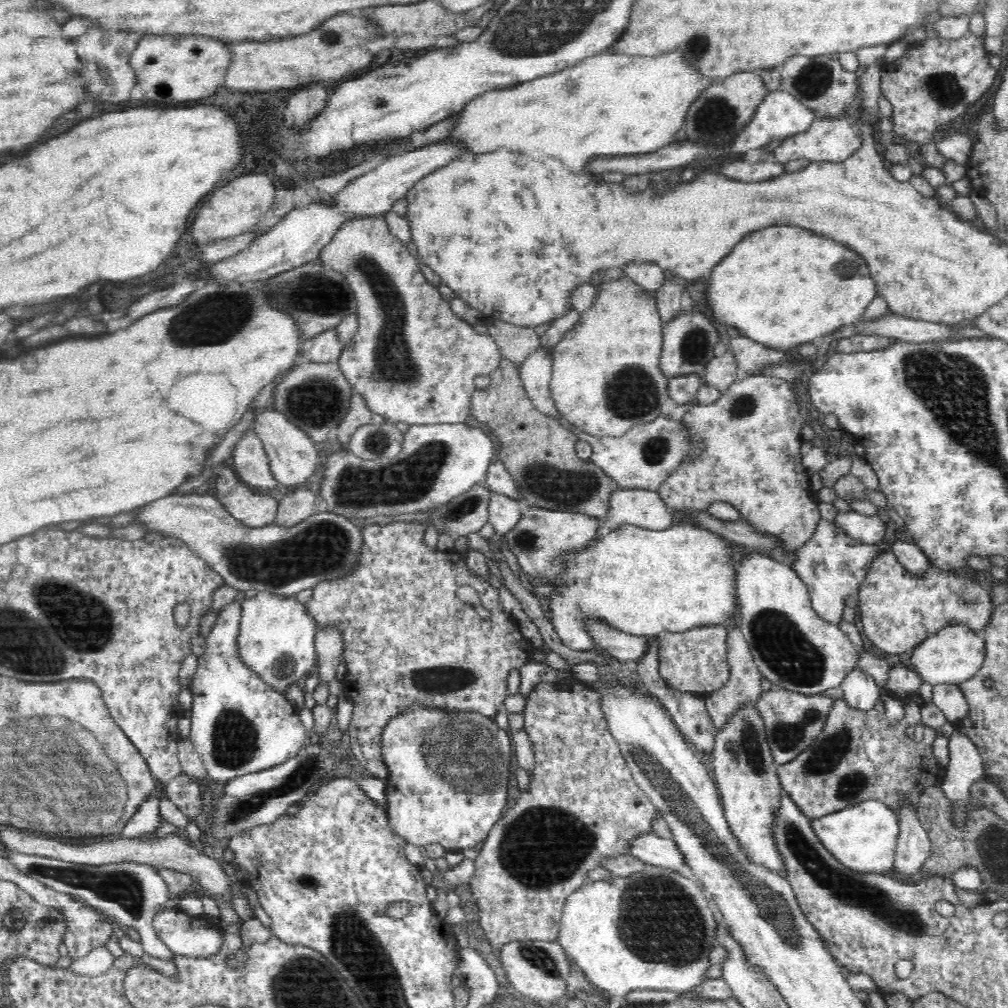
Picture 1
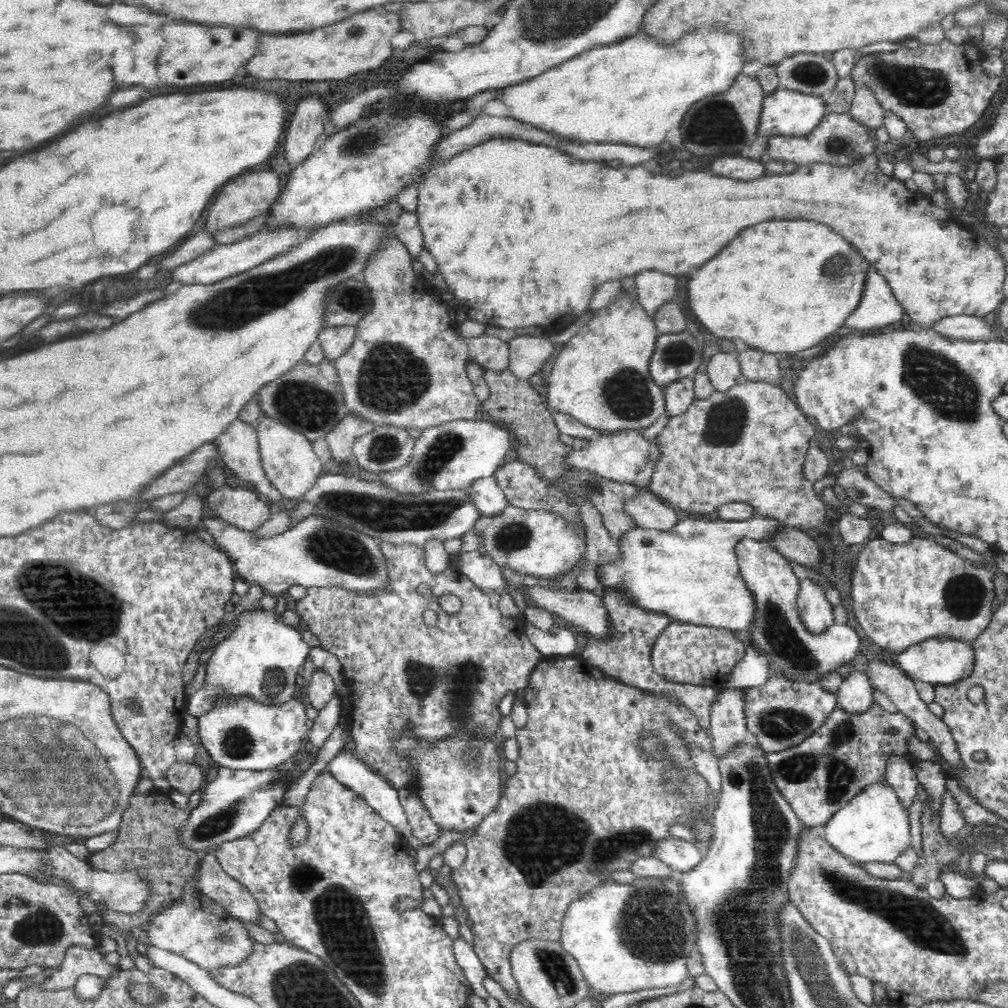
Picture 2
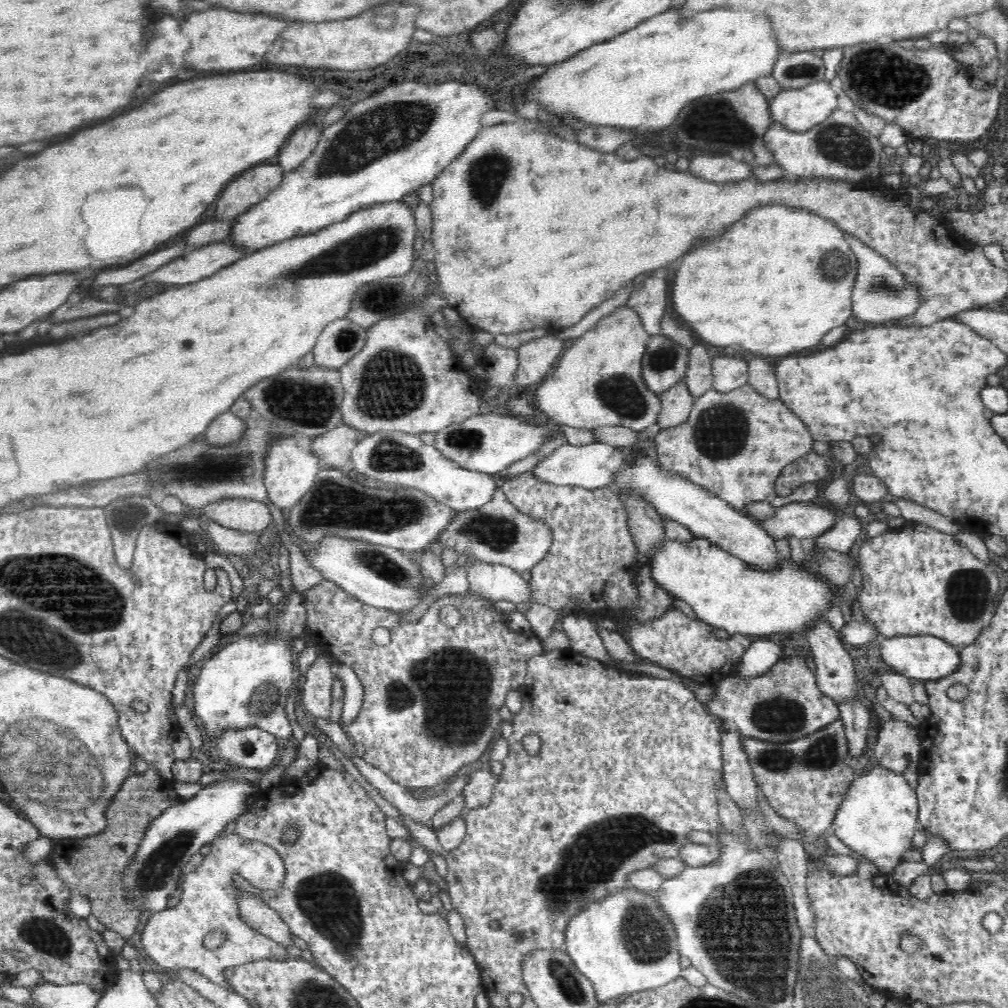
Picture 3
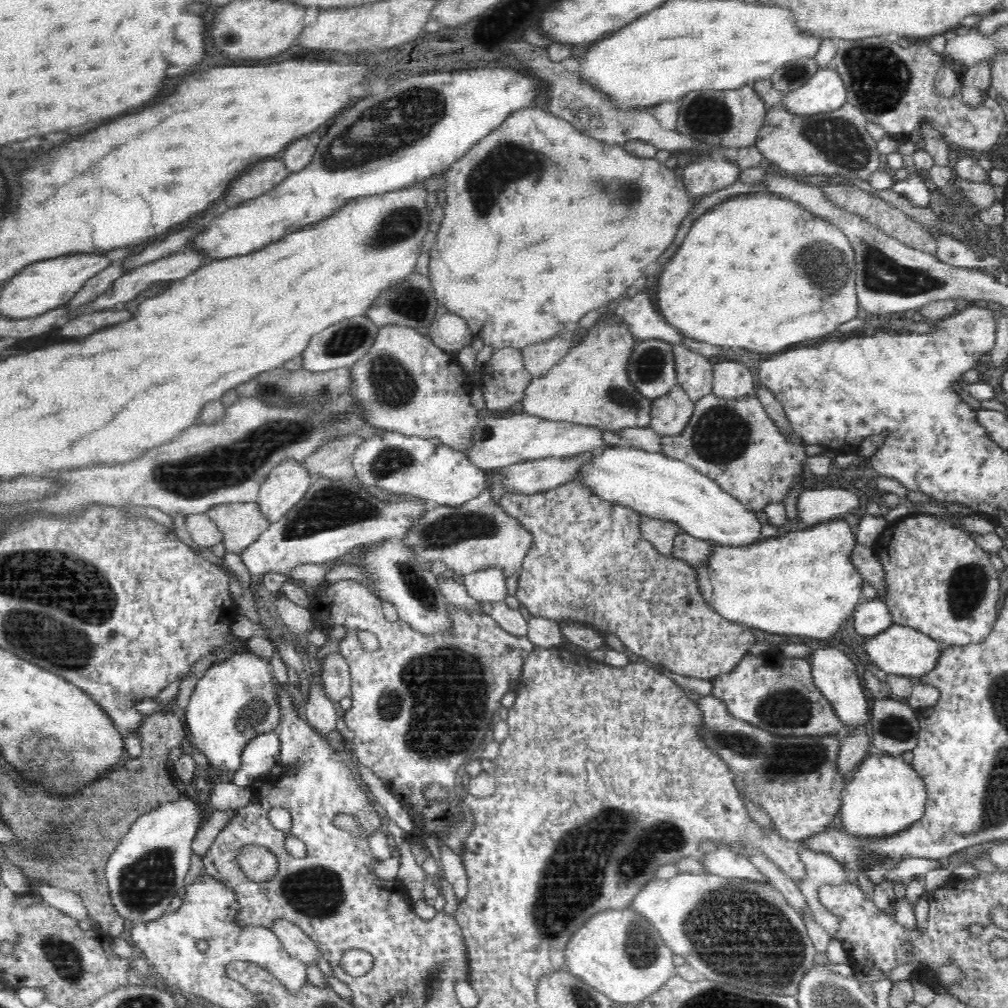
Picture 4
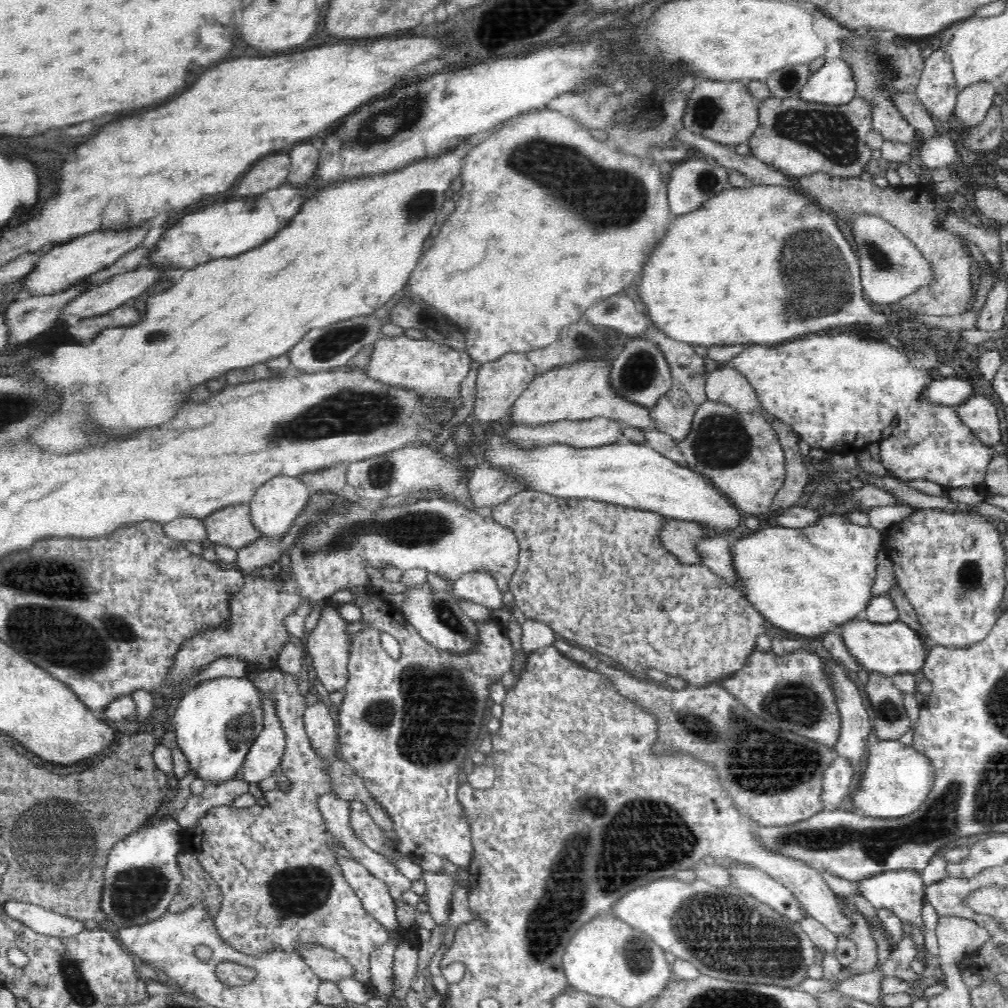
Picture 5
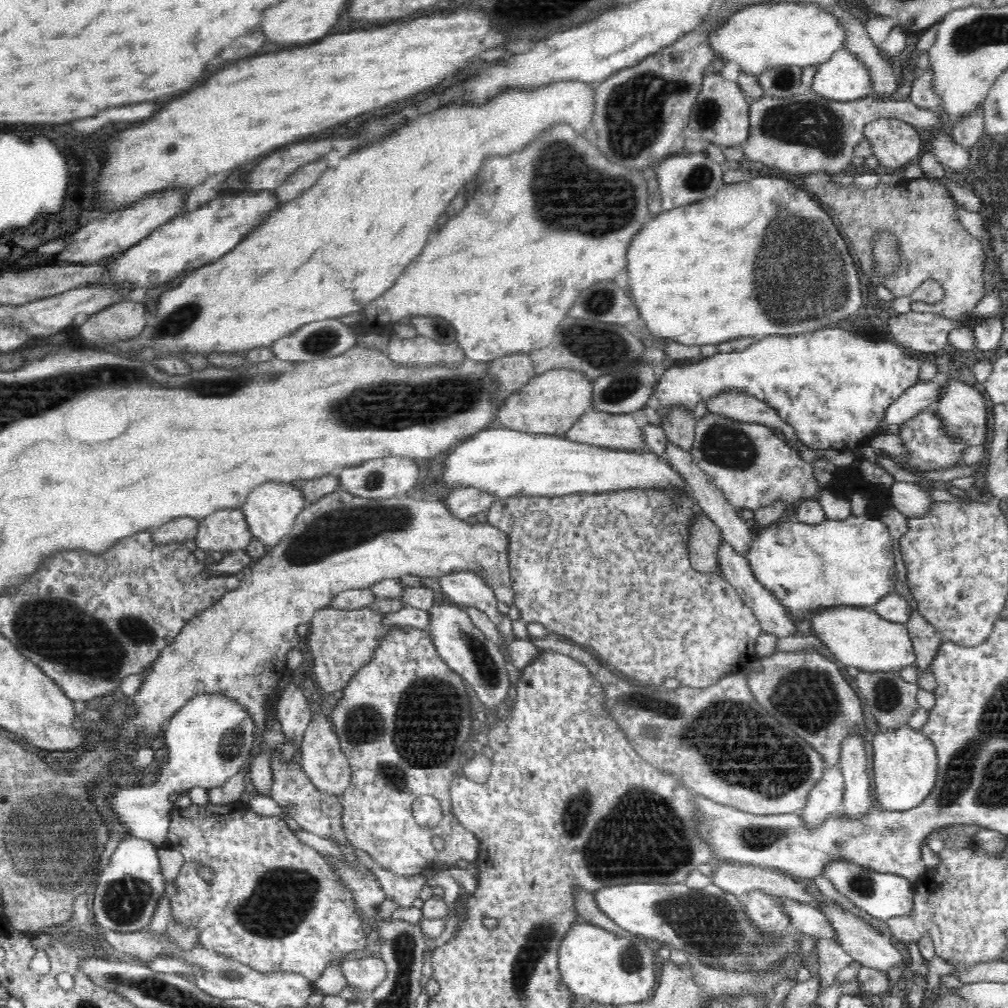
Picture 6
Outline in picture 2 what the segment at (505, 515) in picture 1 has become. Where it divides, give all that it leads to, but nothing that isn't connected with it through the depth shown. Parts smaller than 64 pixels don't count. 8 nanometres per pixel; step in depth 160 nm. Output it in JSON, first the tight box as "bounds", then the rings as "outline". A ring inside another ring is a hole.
{"bounds":[462,475,510,517],"outline":[[[494,475],[478,479],[472,486],[462,490],[469,496],[469,500],[476,504],[482,515],[491,517],[510,506]]]}

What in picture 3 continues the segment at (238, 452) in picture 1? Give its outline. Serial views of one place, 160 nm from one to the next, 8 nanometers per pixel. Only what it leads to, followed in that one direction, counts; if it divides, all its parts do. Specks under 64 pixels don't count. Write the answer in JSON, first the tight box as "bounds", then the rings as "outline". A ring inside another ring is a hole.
{"bounds":[204,410,245,447],"outline":[[[228,410],[218,416],[218,420],[210,424],[210,428],[206,428],[204,436],[208,444],[223,447],[240,442],[244,429],[245,422]]]}

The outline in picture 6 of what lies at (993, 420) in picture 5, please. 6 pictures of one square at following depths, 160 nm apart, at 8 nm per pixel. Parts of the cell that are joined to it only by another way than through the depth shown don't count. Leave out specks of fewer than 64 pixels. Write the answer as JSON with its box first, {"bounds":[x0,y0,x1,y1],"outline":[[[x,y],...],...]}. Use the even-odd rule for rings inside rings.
{"bounds":[932,379,986,446],"outline":[[[942,379],[939,399],[932,405],[941,414],[945,432],[976,446],[986,440],[986,398],[976,387],[958,379]]]}

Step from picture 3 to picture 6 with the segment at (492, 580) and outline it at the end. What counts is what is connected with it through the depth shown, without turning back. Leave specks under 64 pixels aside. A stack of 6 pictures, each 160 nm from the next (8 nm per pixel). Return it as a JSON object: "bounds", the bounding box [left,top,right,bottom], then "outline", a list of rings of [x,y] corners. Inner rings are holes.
{"bounds":[438,571,523,686],"outline":[[[462,571],[458,573],[450,573],[438,578],[438,582],[444,596],[455,605],[476,607],[478,611],[484,612],[489,620],[503,634],[503,644],[500,646],[504,663],[508,669],[509,681],[512,686],[517,684],[523,672],[518,670],[513,662],[508,658],[508,644],[512,644],[512,640],[516,640],[511,620],[508,616],[501,614],[496,607],[498,599],[494,594],[494,590],[479,577],[478,573]]]}

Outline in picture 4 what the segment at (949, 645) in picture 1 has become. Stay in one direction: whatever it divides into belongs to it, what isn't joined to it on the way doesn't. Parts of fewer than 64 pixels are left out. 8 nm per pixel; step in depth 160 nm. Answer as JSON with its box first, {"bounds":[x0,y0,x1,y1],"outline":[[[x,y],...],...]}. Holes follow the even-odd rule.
{"bounds":[861,624,945,680],"outline":[[[892,624],[882,634],[874,635],[873,639],[863,639],[861,648],[864,648],[864,654],[880,670],[884,670],[887,675],[896,674],[899,676],[910,677],[914,680],[928,674],[937,666],[945,647],[938,641],[933,640],[931,636],[924,635],[918,630]]]}

